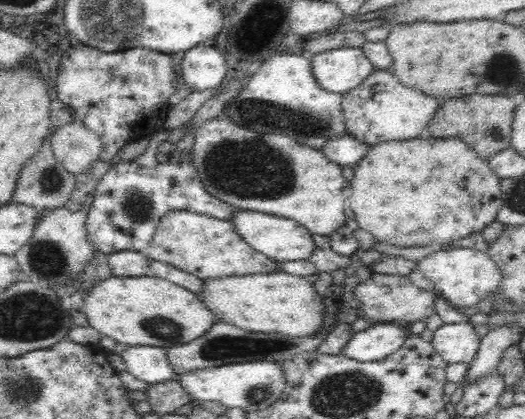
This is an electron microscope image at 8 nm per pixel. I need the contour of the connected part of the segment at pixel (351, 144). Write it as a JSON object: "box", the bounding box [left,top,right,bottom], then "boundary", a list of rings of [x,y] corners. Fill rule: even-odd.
{"box":[320,135,369,167],"boundary":[[[350,135],[333,137],[320,147],[321,153],[326,155],[329,161],[338,163],[341,167],[357,165],[357,161],[360,162],[365,157],[367,149],[369,147],[363,141],[358,141]]]}

